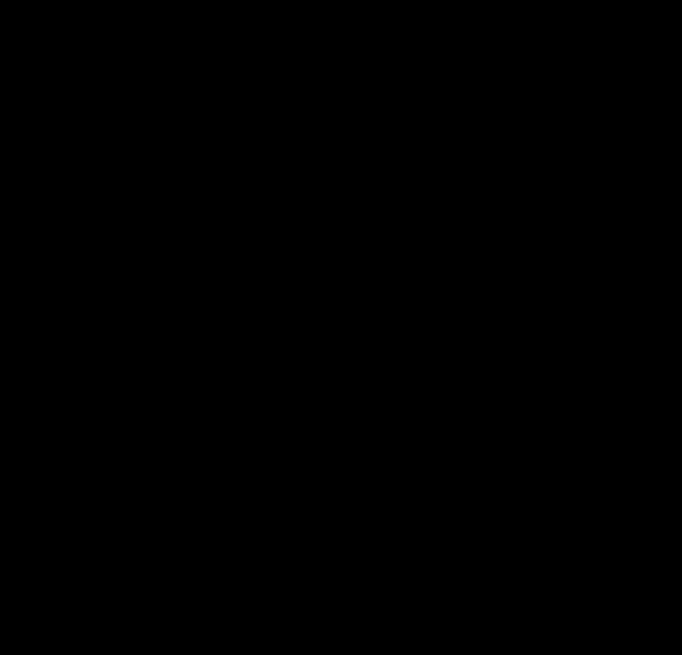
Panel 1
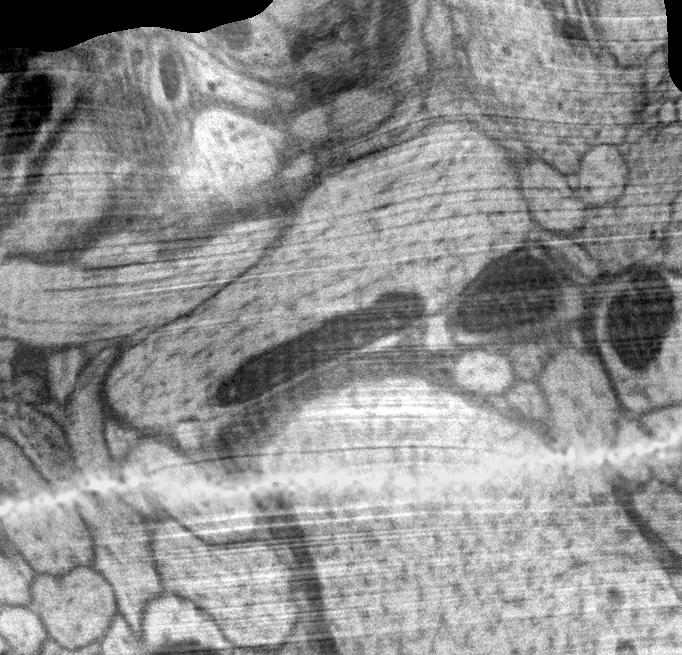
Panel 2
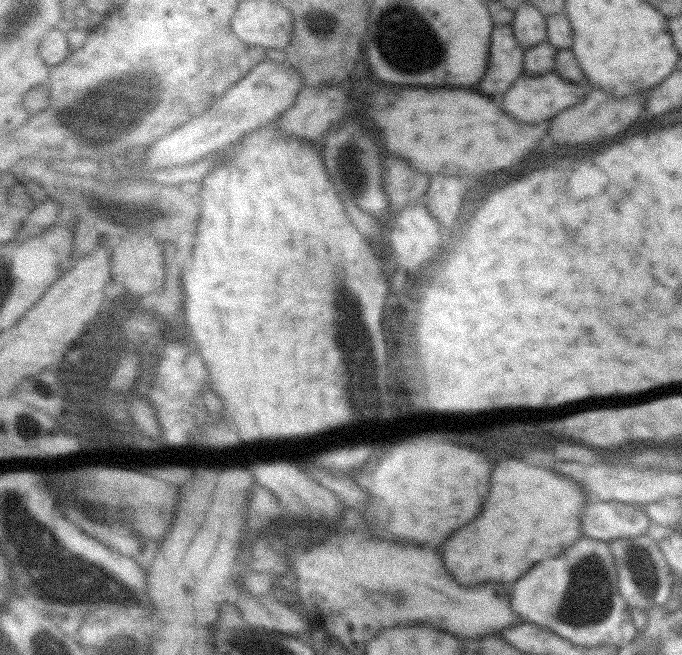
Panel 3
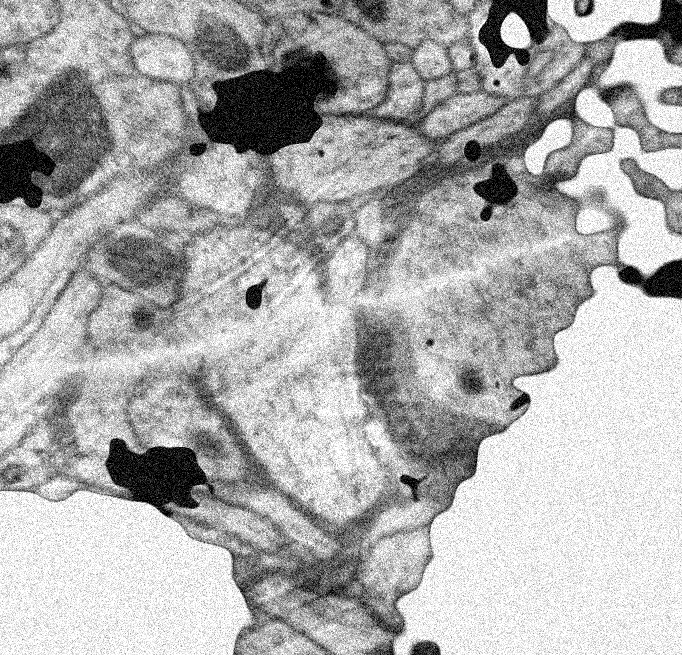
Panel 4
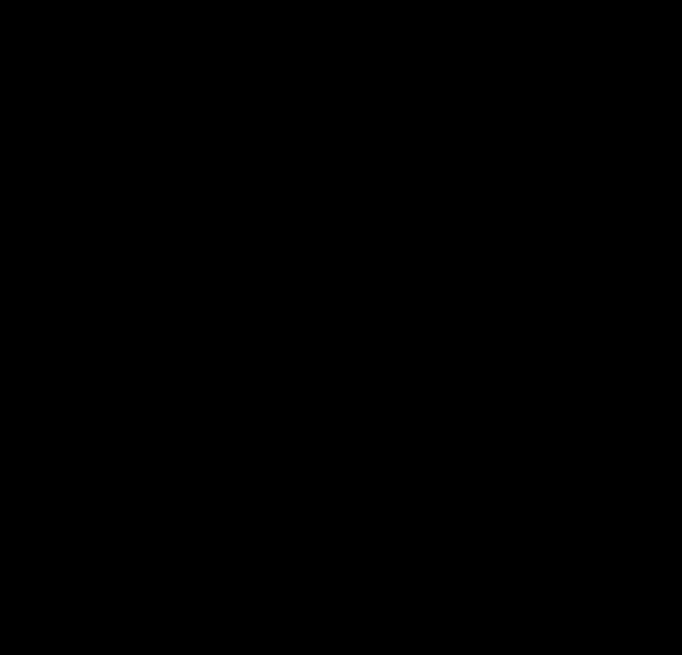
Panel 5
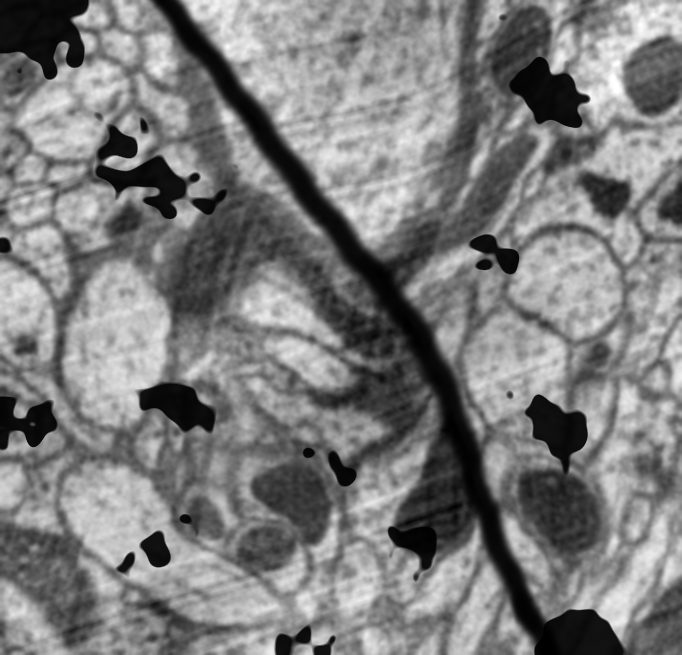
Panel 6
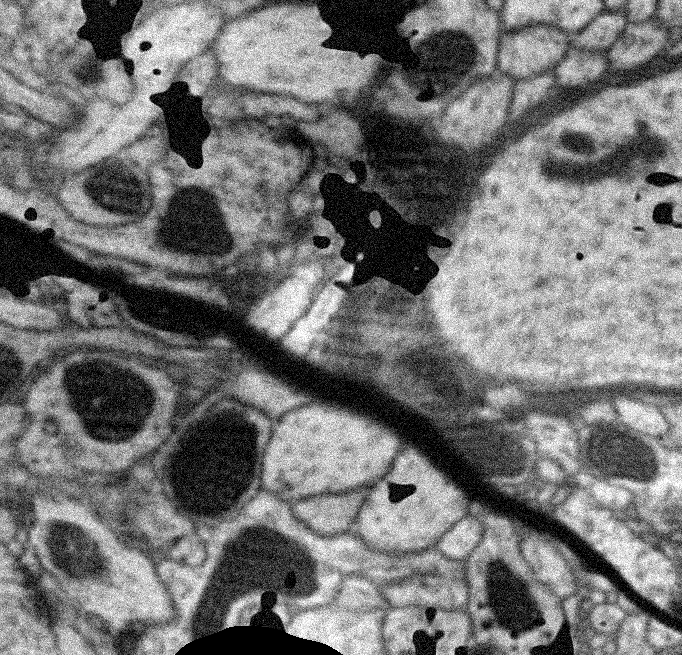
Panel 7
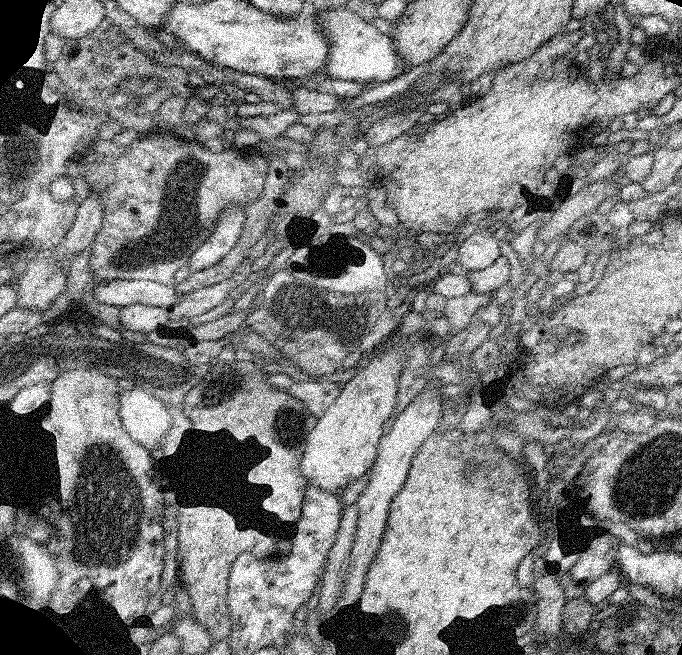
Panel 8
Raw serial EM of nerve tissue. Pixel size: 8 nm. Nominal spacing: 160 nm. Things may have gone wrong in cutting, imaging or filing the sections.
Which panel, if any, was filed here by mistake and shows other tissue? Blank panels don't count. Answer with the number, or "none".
8

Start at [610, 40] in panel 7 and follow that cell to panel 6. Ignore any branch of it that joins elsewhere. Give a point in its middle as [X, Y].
[122, 45]

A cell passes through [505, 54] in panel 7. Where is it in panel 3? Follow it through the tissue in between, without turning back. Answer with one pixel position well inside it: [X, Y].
[534, 99]

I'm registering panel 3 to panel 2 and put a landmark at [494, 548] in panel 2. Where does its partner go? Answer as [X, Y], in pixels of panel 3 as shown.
[596, 291]

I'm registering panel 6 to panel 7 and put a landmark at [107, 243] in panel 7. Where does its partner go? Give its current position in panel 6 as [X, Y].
[334, 547]

